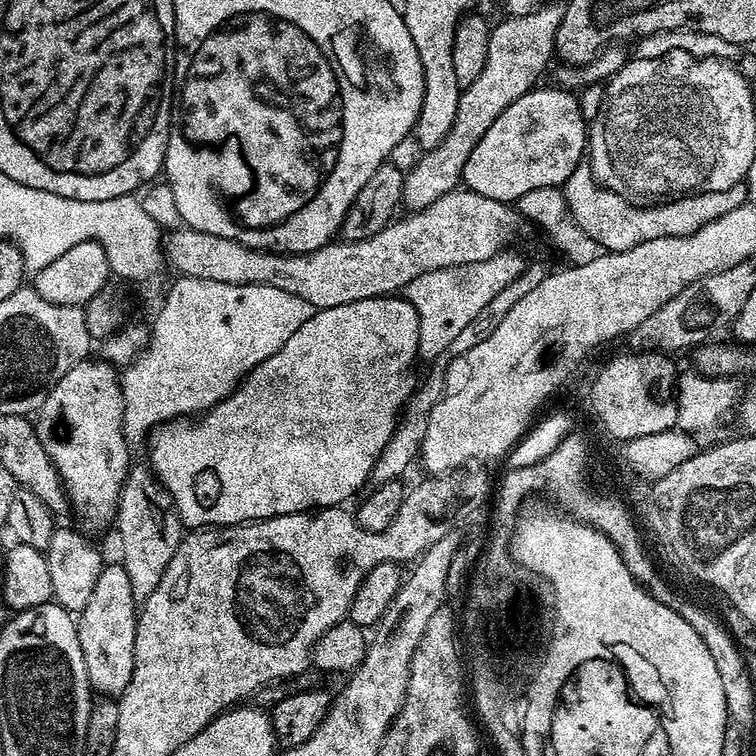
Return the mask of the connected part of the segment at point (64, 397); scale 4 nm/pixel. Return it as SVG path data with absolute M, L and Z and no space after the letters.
M103 358L77 360L42 402L34 427L58 470L71 511L80 519L79 527L88 534L109 527L116 519L116 503L130 467L117 369Z

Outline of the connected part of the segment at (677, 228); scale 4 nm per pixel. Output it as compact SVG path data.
M581 162L577 168L574 169L568 180L562 185L562 191L565 198L568 200L568 211L572 213L572 221L582 230L586 230L586 234L594 236L596 241L598 241L605 250L610 252L630 250L642 242L650 242L650 238L694 234L698 230L702 230L702 226L714 222L714 218L722 218L722 214L730 214L730 210L738 210L738 206L742 206L748 200L747 183L741 182L730 186L730 190L693 192L673 199L671 202L661 202L651 206L631 204L626 198L614 194L614 190L603 188L594 178L592 166L587 162Z

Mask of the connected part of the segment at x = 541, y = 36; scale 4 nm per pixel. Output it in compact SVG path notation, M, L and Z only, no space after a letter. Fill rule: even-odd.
M563 3L547 4L535 8L530 14L508 16L497 28L495 25L491 29L486 66L482 66L482 74L478 74L478 79L461 91L458 114L454 118L454 126L450 126L450 134L446 134L438 146L427 149L404 177L402 204L405 209L425 208L448 192L457 191L466 160L470 158L479 139L512 102L537 87L536 79L547 70L548 63L554 60L556 35L564 13Z

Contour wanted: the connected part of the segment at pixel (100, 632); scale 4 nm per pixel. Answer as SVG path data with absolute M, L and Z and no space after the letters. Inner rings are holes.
M105 563L90 594L90 602L86 602L76 620L78 642L88 671L88 686L93 693L104 698L119 698L126 686L130 686L130 678L134 674L138 602L134 598L134 590L130 590L130 577L123 563L115 563Z

